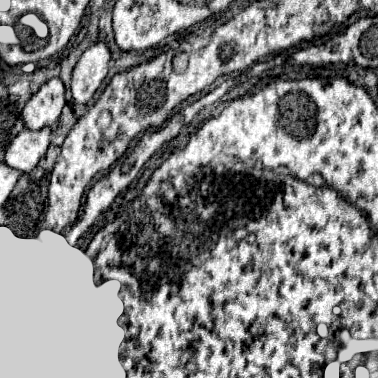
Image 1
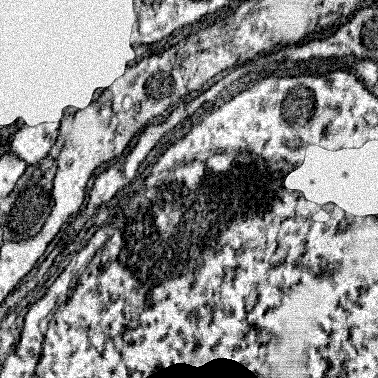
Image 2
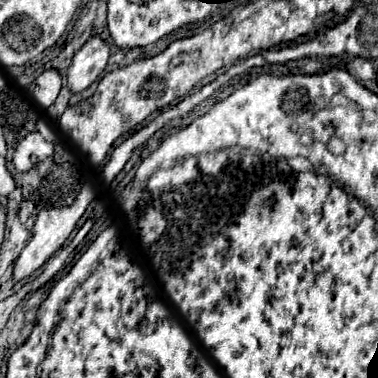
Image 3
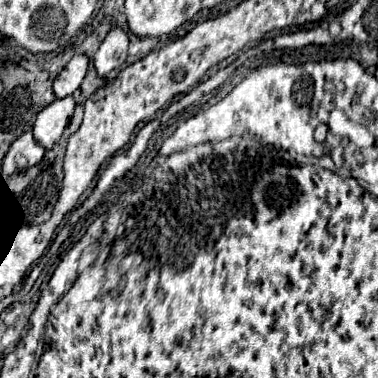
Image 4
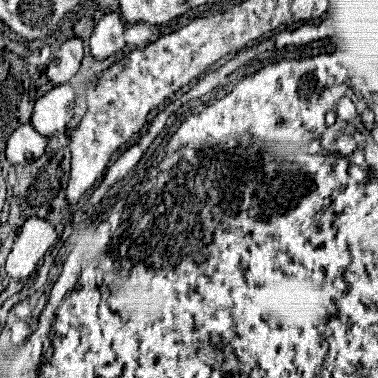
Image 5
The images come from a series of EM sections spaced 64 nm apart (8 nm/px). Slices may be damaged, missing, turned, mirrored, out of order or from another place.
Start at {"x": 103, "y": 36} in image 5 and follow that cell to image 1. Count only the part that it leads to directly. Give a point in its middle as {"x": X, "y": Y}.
{"x": 88, "y": 76}

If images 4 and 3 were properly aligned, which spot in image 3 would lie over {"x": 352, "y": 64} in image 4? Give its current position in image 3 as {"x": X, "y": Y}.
{"x": 348, "y": 68}

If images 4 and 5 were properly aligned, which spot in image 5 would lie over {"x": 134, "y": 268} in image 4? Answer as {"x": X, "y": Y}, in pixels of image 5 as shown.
{"x": 124, "y": 275}

